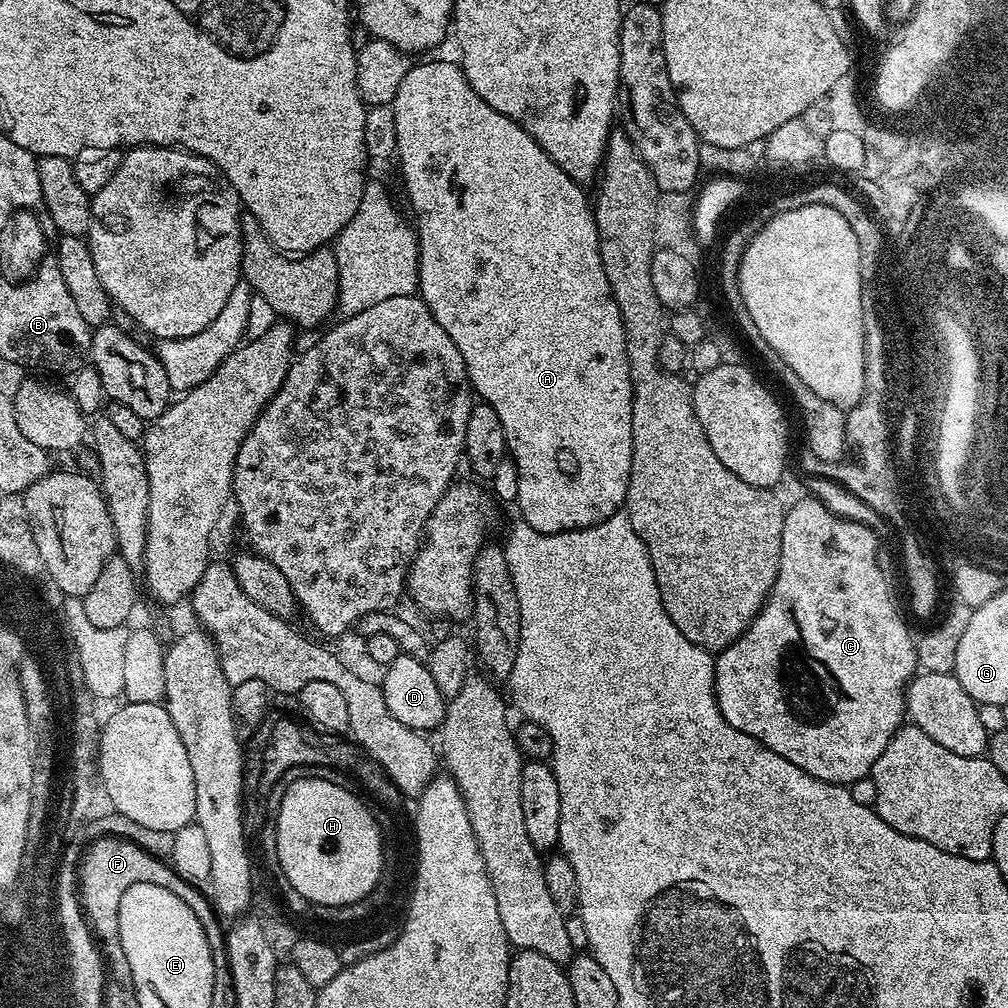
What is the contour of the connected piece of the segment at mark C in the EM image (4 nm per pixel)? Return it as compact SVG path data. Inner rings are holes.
M817 498L806 499L797 499L784 513L780 569L759 614L752 619L752 625L729 648L715 657L716 701L722 710L722 718L726 718L726 722L730 722L734 730L742 730L742 734L750 734L750 738L762 742L767 748L774 750L774 754L782 754L786 762L794 762L794 766L806 770L806 774L822 782L849 786L856 779L862 779L871 773L874 762L878 762L890 738L905 723L904 694L909 682L918 672L916 640L908 633L908 628L900 617L900 608L892 601L888 580L884 577L879 562L876 561L876 555L880 552L881 537L865 525L832 513Z

